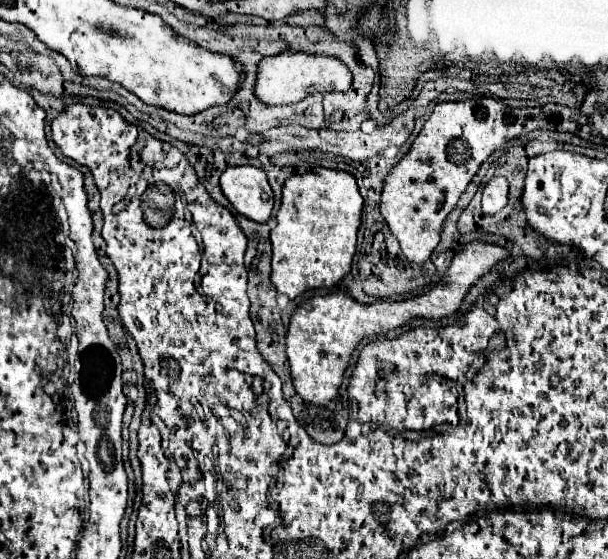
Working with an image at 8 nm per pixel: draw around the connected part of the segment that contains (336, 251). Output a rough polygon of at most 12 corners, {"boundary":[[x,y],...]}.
{"boundary":[[351,173],[285,181],[271,281],[295,299],[351,271]]}

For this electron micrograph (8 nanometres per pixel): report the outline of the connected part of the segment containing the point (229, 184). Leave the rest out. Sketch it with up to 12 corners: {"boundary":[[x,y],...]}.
{"boundary":[[241,165],[221,175],[237,213],[267,223],[273,191],[263,169]]}

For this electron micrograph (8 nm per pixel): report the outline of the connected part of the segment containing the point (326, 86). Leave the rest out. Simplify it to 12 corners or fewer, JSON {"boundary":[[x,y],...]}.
{"boundary":[[279,53],[257,65],[255,97],[291,105],[351,87],[335,57]]}

